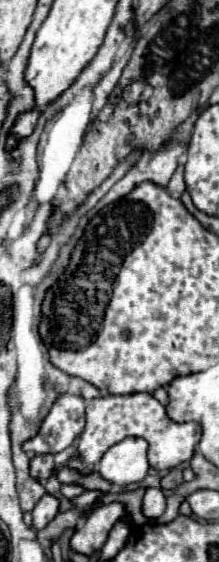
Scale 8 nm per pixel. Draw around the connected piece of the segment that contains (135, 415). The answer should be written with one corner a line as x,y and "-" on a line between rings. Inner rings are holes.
138,392
128,396
96,398
90,400
86,408
86,428
78,438
78,454
80,454
78,468
82,472
94,470
94,464
102,458
102,454
110,446
118,444
128,436
140,436
148,442
148,460
154,470
170,470
182,462
188,462
194,456
196,446
202,438
202,428
198,422
186,422
186,424
172,422
166,416
164,406
150,394

